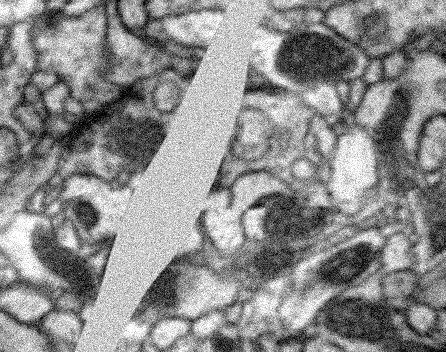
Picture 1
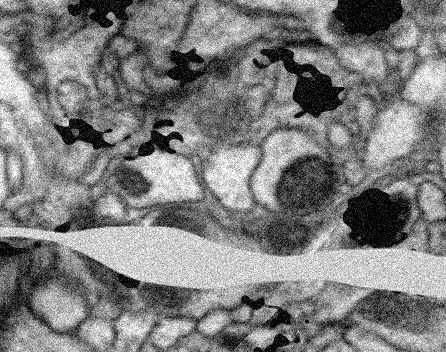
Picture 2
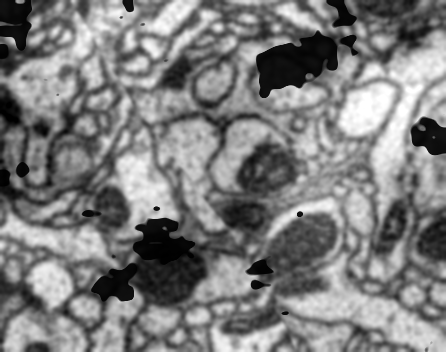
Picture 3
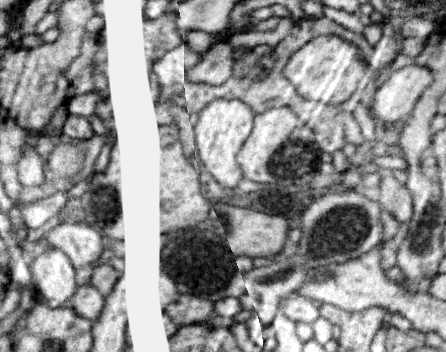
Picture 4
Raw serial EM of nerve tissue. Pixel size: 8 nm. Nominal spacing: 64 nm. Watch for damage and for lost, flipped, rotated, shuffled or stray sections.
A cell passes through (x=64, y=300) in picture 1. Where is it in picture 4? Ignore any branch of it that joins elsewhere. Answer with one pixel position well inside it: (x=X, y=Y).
(x=105, y=278)

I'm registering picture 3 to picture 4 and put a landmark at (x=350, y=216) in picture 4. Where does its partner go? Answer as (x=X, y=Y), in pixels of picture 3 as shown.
(x=314, y=228)

